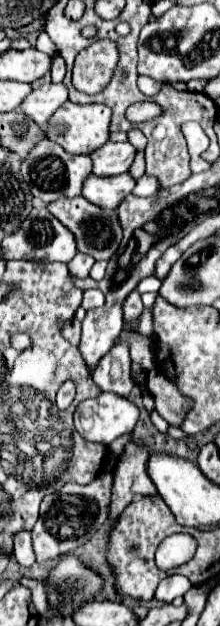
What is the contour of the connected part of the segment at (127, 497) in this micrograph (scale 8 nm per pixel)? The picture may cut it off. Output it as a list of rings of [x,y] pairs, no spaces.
[[[130,441],[120,457],[114,471],[114,487],[112,487],[112,505],[110,519],[118,519],[130,501],[140,495],[158,495],[152,479],[146,473],[148,449],[140,441]]]

